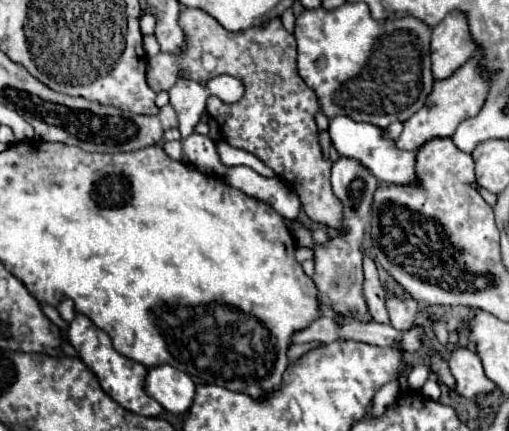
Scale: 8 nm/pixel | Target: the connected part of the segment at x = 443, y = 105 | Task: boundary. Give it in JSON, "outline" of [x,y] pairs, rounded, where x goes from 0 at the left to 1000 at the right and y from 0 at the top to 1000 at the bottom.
{"outline":[[[943,121],[931,125],[912,153],[904,153],[904,162],[896,162],[888,172],[888,181],[853,190],[853,204],[849,204],[837,241],[809,274],[802,274],[794,283],[790,311],[786,311],[786,320],[778,320],[778,339],[786,348],[817,348],[849,320],[884,320],[908,278],[927,274],[943,260],[943,246],[951,241],[951,227],[959,213],[959,190],[951,181],[951,172],[943,167],[943,158],[935,153],[939,130],[943,130]]]}

